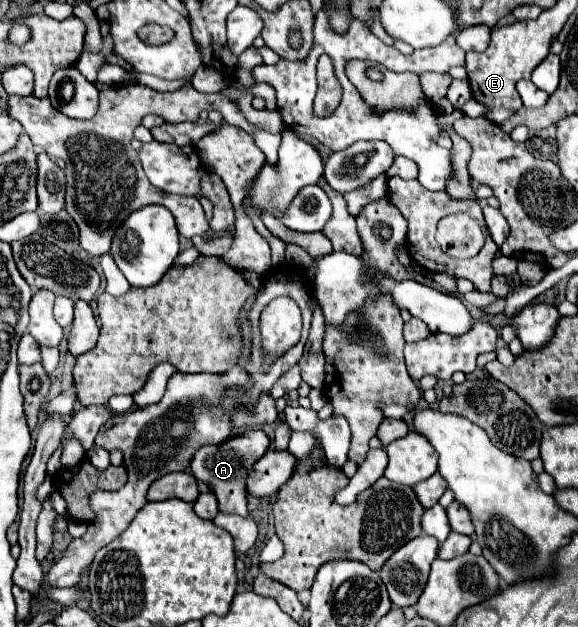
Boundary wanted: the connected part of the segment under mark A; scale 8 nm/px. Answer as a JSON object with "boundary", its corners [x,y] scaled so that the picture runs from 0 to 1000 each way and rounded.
{"boundary":[[[433,684],[412,697],[401,697],[388,703],[384,710],[356,710],[339,719],[329,738],[329,751],[343,767],[353,767],[363,783],[377,796],[381,818],[405,818],[415,825],[429,825],[426,812],[426,754],[433,754],[439,735],[453,729],[467,713],[467,700],[450,684]]]}

